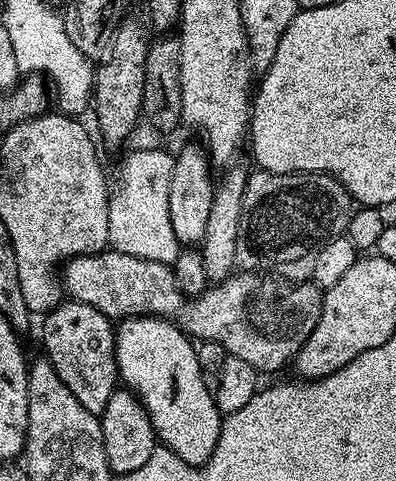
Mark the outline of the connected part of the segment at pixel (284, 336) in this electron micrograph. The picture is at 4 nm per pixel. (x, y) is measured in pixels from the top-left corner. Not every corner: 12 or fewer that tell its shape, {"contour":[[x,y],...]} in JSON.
{"contour":[[105,250],[62,288],[110,318],[159,316],[257,373],[289,367],[321,289],[273,300],[233,274],[189,298],[169,265]]}

